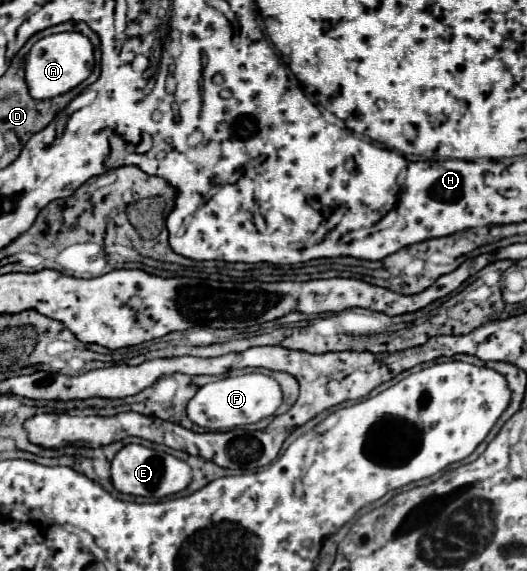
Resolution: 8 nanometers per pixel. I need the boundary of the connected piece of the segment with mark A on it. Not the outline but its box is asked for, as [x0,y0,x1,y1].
[25,31,93,99]

